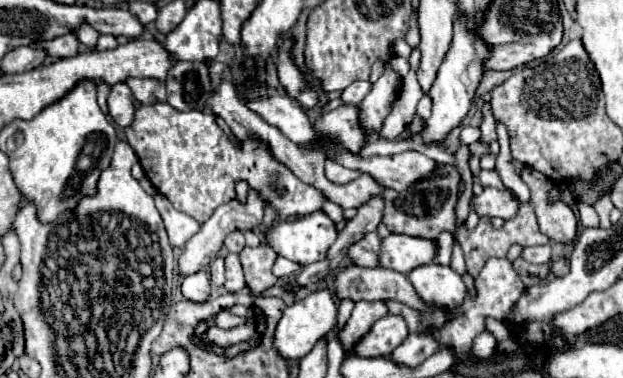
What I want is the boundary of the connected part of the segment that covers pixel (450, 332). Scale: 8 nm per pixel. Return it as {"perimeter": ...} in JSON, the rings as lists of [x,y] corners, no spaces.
{"perimeter":[[[491,258],[481,270],[481,274],[475,278],[475,288],[477,288],[477,298],[471,300],[467,296],[465,302],[459,308],[455,308],[457,312],[461,312],[461,316],[455,320],[449,320],[441,330],[435,330],[431,334],[439,340],[441,348],[451,346],[459,354],[467,354],[473,344],[473,338],[485,330],[485,318],[491,316],[495,320],[505,320],[511,308],[515,306],[515,302],[519,300],[519,296],[525,292],[521,278],[517,276],[517,272],[513,270],[513,264],[507,258]]]}

